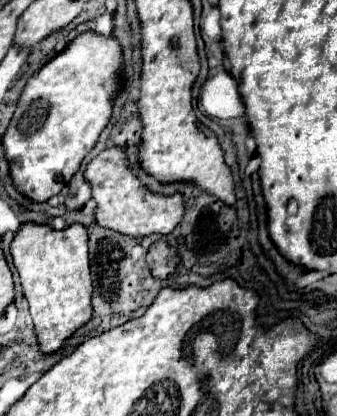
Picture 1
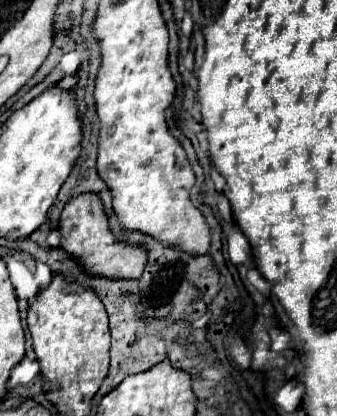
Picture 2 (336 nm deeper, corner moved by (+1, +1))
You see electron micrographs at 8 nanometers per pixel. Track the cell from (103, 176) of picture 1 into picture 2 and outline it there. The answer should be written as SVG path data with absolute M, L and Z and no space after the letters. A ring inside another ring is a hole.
M81 193L73 197L61 213L59 227L61 227L61 247L69 255L77 257L89 273L103 275L103 277L119 277L119 279L141 277L147 263L147 249L143 245L115 241L99 193Z

